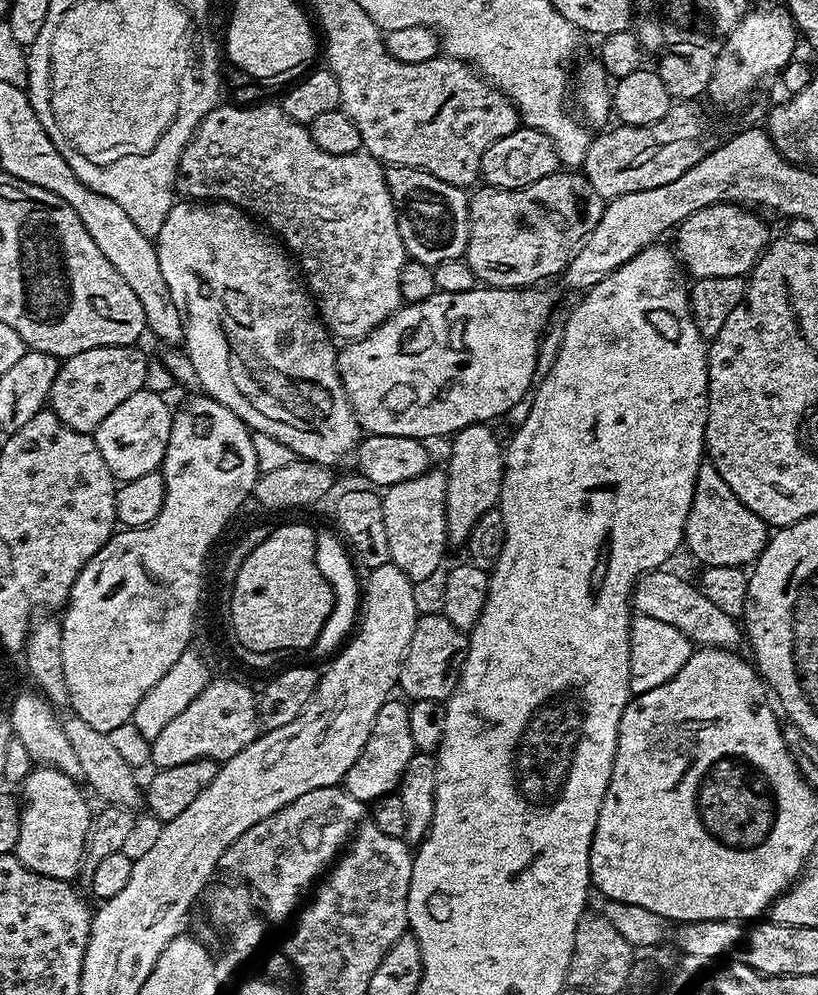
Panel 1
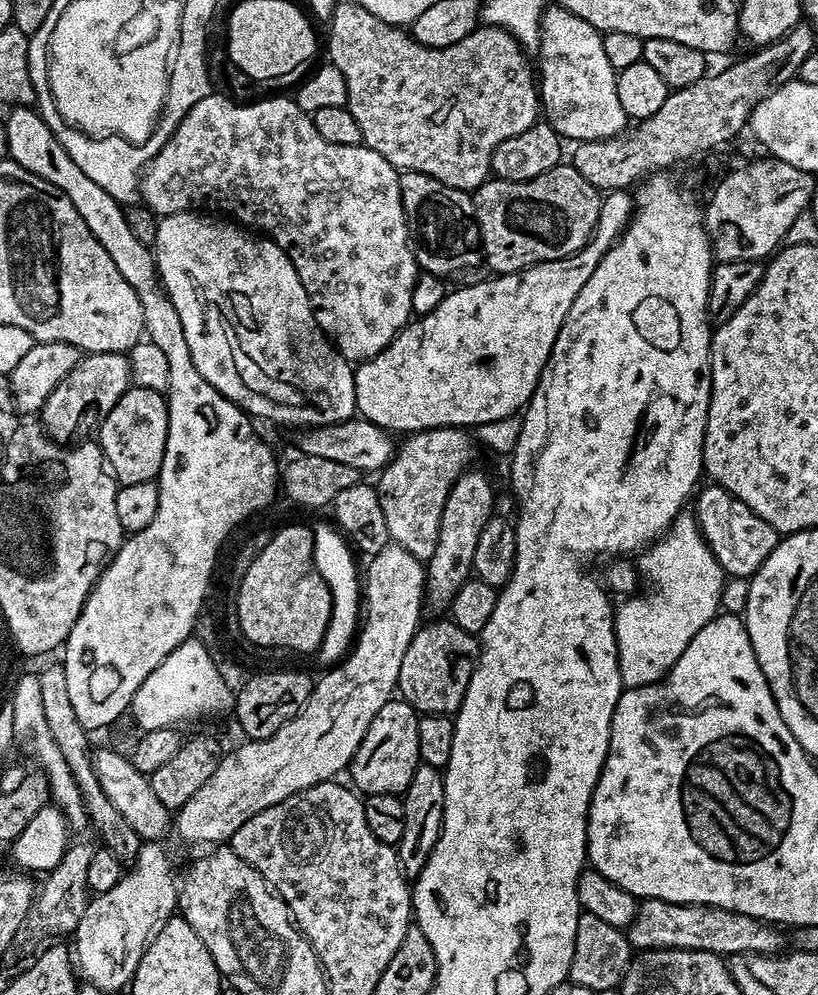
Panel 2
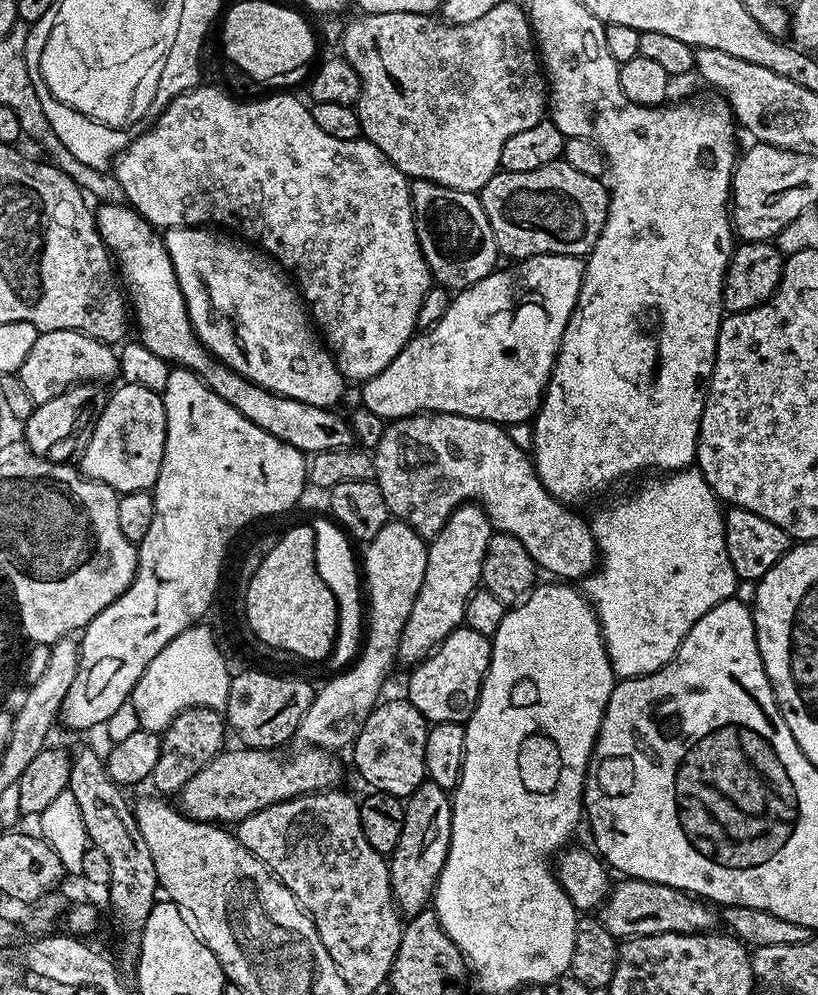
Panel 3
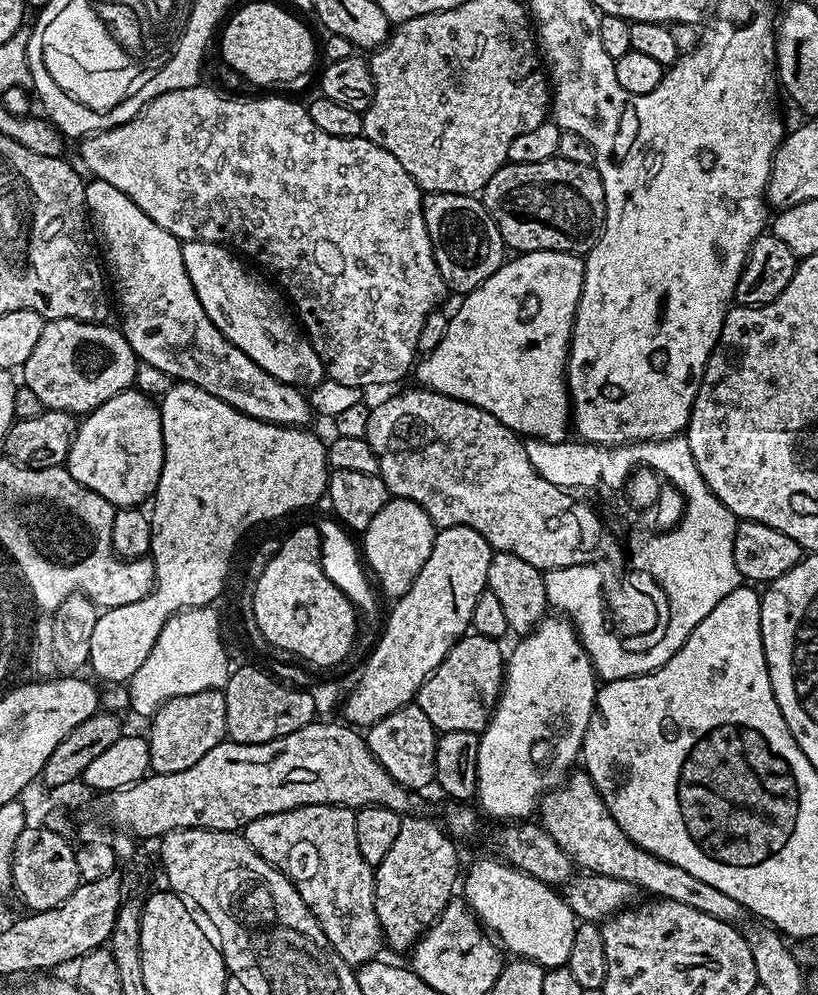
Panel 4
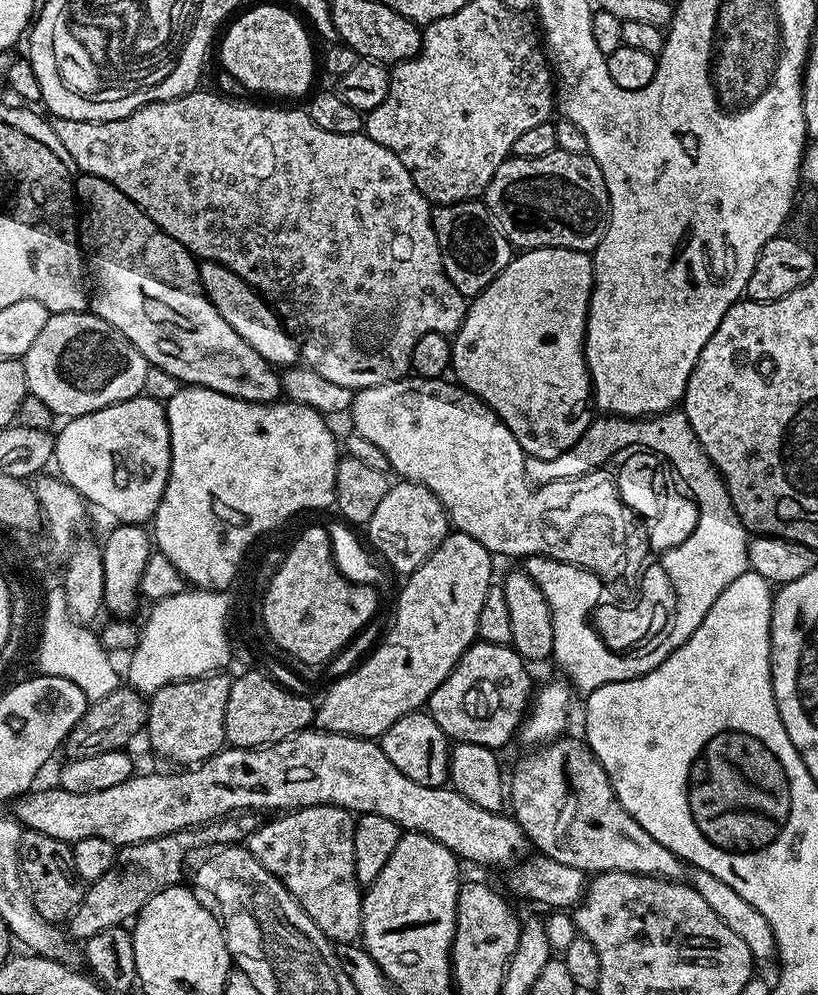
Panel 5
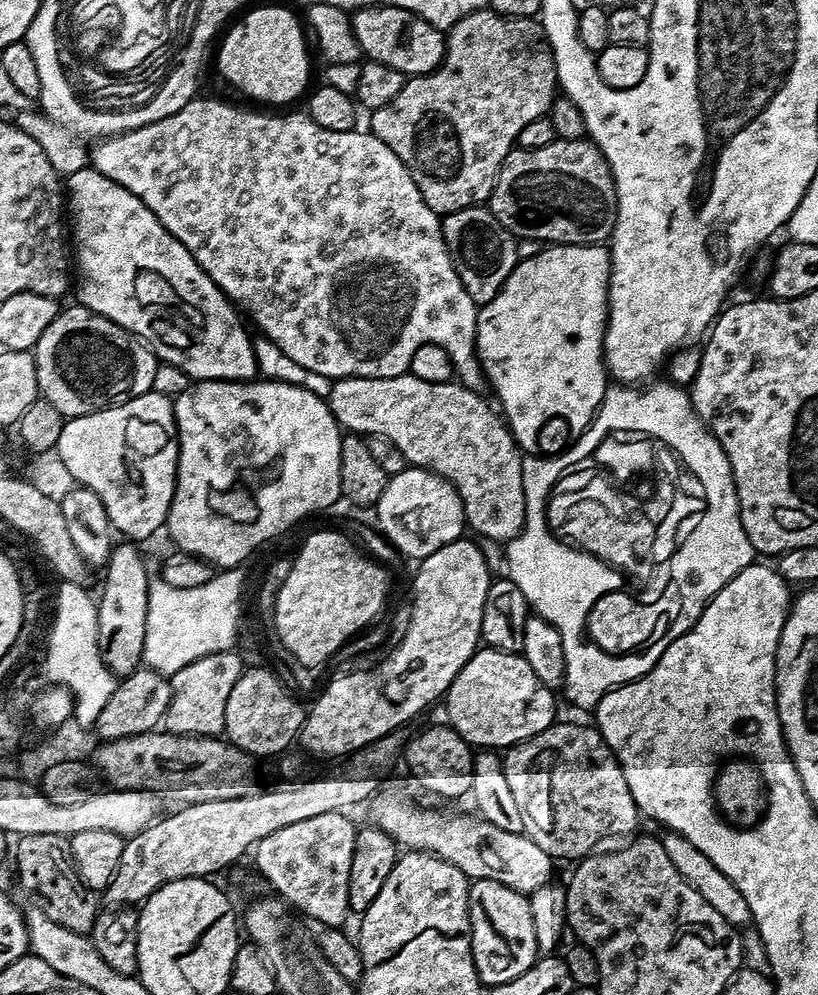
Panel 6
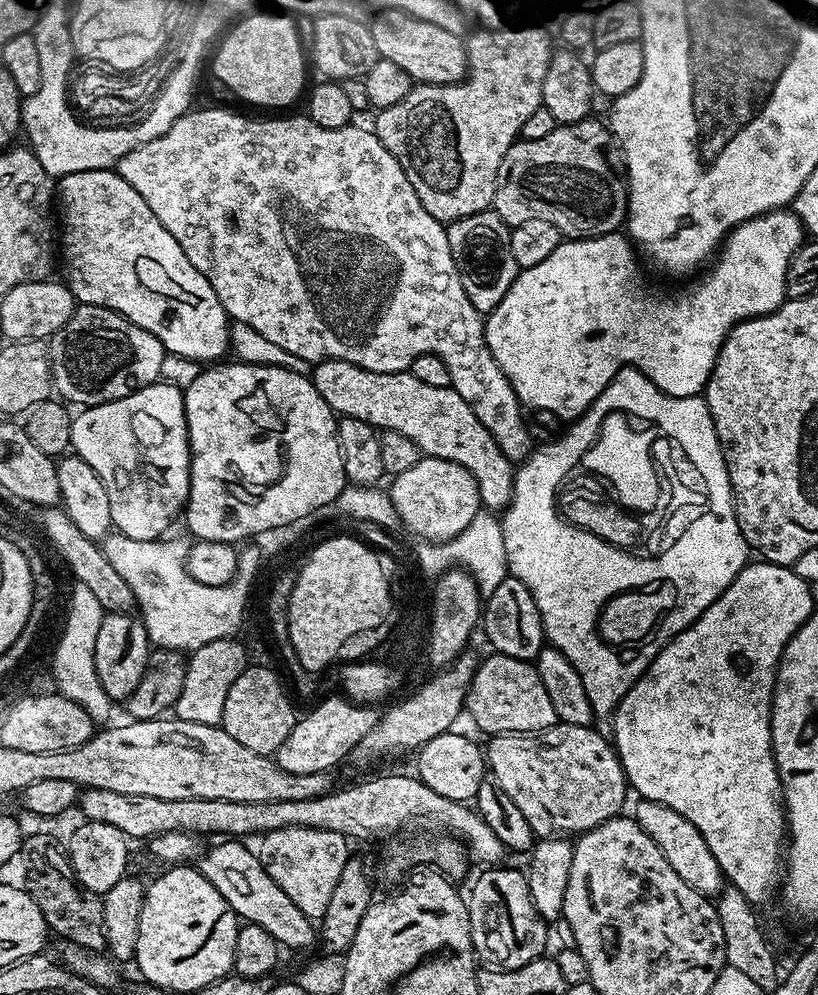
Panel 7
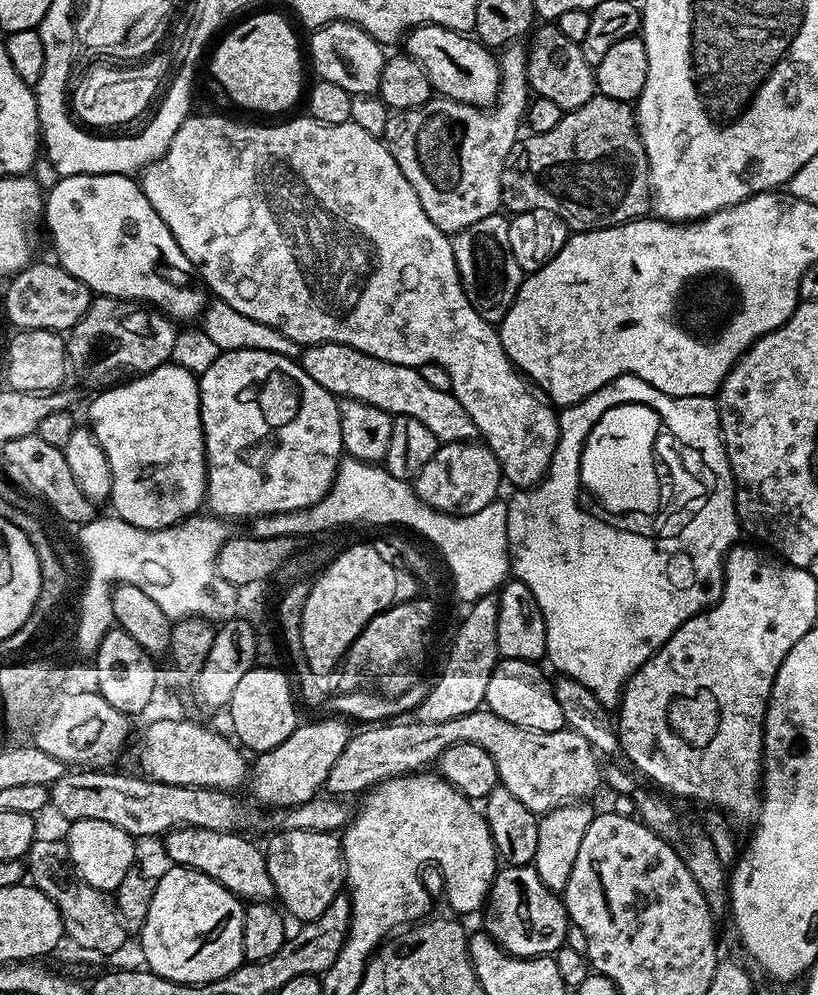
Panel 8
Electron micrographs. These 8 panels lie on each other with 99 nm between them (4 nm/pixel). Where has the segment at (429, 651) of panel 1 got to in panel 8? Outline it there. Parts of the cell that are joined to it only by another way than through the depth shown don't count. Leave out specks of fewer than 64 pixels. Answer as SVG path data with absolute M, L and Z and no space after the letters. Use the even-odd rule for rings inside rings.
M501 659L494 674L490 674L490 686L486 686L486 707L498 714L498 718L506 718L506 722L514 722L514 726L522 726L526 730L556 732L565 727L562 709L555 698L553 681L544 677L540 667L539 663L531 660Z

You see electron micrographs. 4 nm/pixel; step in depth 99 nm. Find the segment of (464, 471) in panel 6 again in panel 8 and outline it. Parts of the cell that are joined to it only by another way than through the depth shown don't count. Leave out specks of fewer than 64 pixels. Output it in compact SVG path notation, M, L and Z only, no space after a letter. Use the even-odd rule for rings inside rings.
M338 342L309 344L301 351L298 362L302 370L306 370L306 374L318 382L318 386L333 396L378 406L378 410L384 410L394 418L416 418L422 422L422 426L432 431L440 444L462 444L477 439L474 422L470 414L466 414L462 402L458 402L458 398L451 392L434 390L434 386L429 386L426 378L422 378L422 374L415 368L362 354L362 350L354 350L354 346Z

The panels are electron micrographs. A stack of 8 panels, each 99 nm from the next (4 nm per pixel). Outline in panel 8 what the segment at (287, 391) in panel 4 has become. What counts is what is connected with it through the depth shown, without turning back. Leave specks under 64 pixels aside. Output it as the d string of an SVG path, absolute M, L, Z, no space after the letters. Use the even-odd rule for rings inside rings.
M83 172L77 176L62 176L53 189L46 192L44 201L43 223L48 223L52 231L52 244L56 247L55 263L64 268L78 282L82 282L97 296L113 296L119 300L143 302L159 310L173 321L194 321L206 307L206 289L193 275L192 263L182 254L174 234L158 218L154 206L146 198L143 187L136 184L131 175L115 172L114 174L90 174Z

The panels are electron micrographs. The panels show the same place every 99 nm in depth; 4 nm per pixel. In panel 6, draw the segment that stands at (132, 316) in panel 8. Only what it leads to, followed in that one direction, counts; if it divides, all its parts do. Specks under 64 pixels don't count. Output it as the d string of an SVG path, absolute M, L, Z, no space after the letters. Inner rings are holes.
M79 302L73 305L73 308L61 307L57 311L54 322L46 326L46 331L42 333L42 338L38 338L34 349L40 396L50 402L53 410L64 418L85 416L153 391L152 383L158 361L152 349L139 336L110 322L105 316L99 316Z

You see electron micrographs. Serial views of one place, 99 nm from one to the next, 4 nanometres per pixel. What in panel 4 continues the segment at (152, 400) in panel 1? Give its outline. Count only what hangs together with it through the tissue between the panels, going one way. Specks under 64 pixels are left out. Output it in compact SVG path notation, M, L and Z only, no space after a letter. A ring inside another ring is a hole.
M139 390L119 392L102 406L83 417L80 429L75 429L72 443L66 457L66 467L72 477L83 488L89 488L117 509L143 505L143 500L153 495L160 481L160 471L164 465L164 439L160 429L160 409L147 395Z

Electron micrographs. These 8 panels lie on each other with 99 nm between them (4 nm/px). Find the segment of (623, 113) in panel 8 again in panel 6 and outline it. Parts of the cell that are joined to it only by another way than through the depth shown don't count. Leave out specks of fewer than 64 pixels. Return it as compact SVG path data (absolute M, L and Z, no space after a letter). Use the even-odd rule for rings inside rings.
M558 138L554 142L550 142L550 146L542 146L541 148L513 147L508 156L500 163L500 172L496 176L496 185L490 197L490 211L498 218L498 222L502 222L506 231L521 240L538 240L548 246L553 244L598 244L607 241L616 225L617 207L618 193L614 186L612 167L606 162L602 150L588 138L582 140L562 140Z

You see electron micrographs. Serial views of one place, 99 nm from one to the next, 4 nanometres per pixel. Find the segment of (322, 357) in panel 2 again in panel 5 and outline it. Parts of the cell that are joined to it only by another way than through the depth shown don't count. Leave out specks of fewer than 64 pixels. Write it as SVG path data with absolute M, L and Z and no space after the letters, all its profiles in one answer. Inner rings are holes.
M205 263L202 268L202 287L222 318L226 318L230 326L234 326L234 334L242 334L242 338L250 342L250 346L254 346L254 350L258 350L269 364L288 366L297 359L297 345L285 333L284 325L280 323L275 311L270 310L269 305L262 302L261 297L254 294L253 289L247 287L244 281L237 280L236 275L228 271L226 266Z

